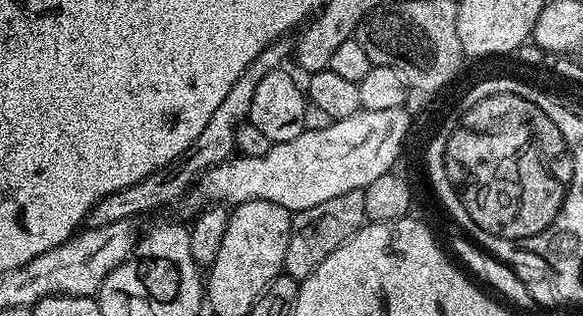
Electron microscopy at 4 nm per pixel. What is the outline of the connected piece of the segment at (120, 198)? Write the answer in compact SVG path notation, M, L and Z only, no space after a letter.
M289 35L263 47L263 51L259 51L259 55L255 55L255 59L251 63L247 63L243 75L239 75L239 79L235 79L235 83L231 83L231 91L227 91L223 103L219 103L219 107L215 107L211 119L207 119L207 127L203 127L199 139L195 139L195 143L191 143L191 147L187 147L187 151L183 151L183 155L179 155L171 163L159 167L159 171L151 171L151 175L147 175L147 179L139 179L139 183L131 183L131 187L123 187L123 191L113 191L111 195L104 197L90 211L87 218L88 228L107 227L111 223L120 221L133 221L138 219L137 217L143 216L144 213L161 209L164 205L179 200L185 192L186 196L211 167L228 161L230 157L234 156L237 147L235 131L238 125L246 124L251 111L251 98L255 96L255 87L266 75L271 75L271 71L282 68L288 57L290 60L294 49L294 38Z

